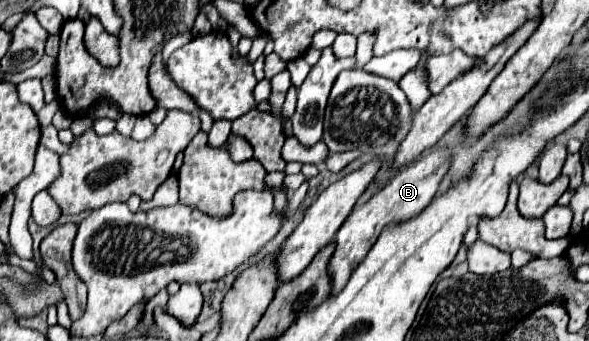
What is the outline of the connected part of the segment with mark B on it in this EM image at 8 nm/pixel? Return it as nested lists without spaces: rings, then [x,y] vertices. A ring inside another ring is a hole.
[[[445,150],[429,152],[427,156],[415,160],[413,164],[409,164],[407,168],[397,172],[383,190],[379,190],[373,198],[369,198],[363,206],[355,208],[347,216],[347,220],[343,222],[343,226],[339,228],[339,232],[335,236],[335,252],[329,258],[329,280],[331,280],[333,296],[337,292],[341,292],[341,288],[345,288],[349,276],[359,266],[359,262],[367,256],[367,252],[371,250],[371,246],[375,244],[375,240],[379,238],[379,234],[385,226],[397,224],[397,222],[399,224],[407,222],[409,218],[415,218],[429,206],[429,202],[435,198],[435,194],[439,190],[439,182],[443,180],[443,176],[449,168],[447,160],[449,160],[449,156]]]

